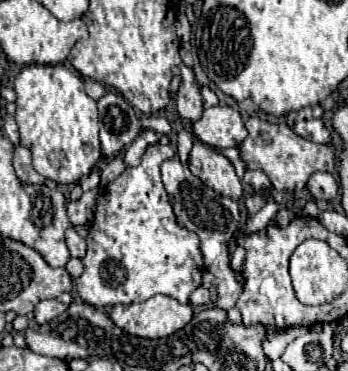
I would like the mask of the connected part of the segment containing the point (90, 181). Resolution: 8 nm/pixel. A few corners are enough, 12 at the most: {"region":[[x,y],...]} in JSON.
{"region":[[96,168],[79,184],[84,192],[99,186],[101,171]]}

